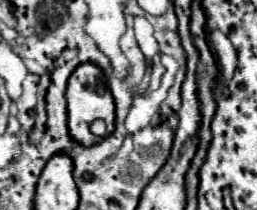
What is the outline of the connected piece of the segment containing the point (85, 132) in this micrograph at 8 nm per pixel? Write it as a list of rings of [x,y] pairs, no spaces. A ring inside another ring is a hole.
[[[95,63],[79,65],[73,71],[73,75],[69,77],[69,83],[67,83],[67,113],[69,113],[69,133],[81,145],[95,145],[95,143],[101,141],[99,137],[95,137],[89,131],[89,125],[95,119],[103,119],[107,123],[107,133],[113,133],[113,129],[115,129],[113,95],[111,95],[109,87],[107,87],[107,77],[105,77],[103,69],[97,67]]]

